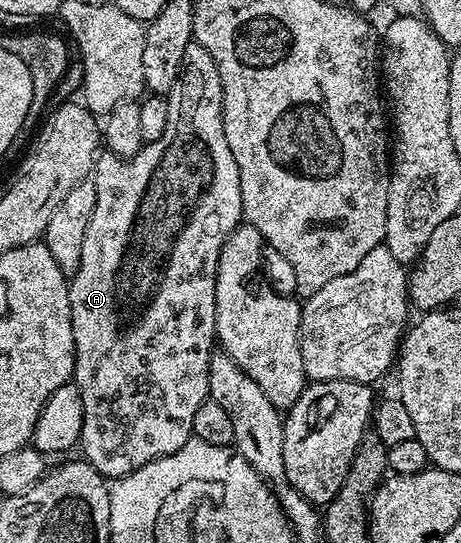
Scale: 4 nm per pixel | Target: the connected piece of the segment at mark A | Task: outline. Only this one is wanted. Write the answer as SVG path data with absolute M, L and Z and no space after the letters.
M191 43L187 46L187 50L183 50L183 62L181 69L177 75L175 86L167 93L169 105L167 106L167 127L163 130L163 138L155 138L155 142L145 144L135 153L134 156L122 158L116 156L115 153L108 150L102 151L97 157L96 164L93 165L91 179L95 186L95 210L91 210L91 218L87 226L87 234L83 234L83 254L79 258L79 266L77 271L72 273L69 280L69 301L71 302L71 326L75 334L75 354L73 355L73 375L72 383L79 386L79 394L83 398L83 430L81 431L81 439L79 448L84 459L88 460L91 467L96 472L100 472L106 478L120 478L131 474L135 470L139 470L139 466L147 466L147 462L157 460L161 456L170 456L175 454L175 450L179 450L179 446L183 446L193 436L193 423L195 422L195 410L199 410L199 406L203 406L203 402L209 399L209 383L207 382L207 374L209 373L209 363L215 351L215 341L217 338L217 327L215 326L215 282L217 281L217 267L219 266L219 254L223 250L223 242L237 229L238 224L242 223L243 213L241 211L241 175L239 174L239 166L235 166L235 158L231 154L231 146L227 146L227 138L223 130L223 118L221 117L221 99L223 98L223 90L219 82L219 70L215 66L215 58L211 58L211 54L207 54L207 50L203 50L203 46L199 43Z

